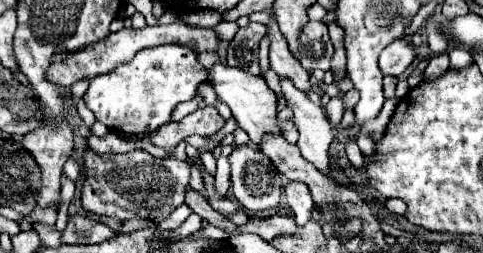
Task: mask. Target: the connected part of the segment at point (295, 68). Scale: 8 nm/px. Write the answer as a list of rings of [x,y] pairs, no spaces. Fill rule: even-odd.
[[[273,20],[267,26],[267,36],[271,38],[271,46],[269,46],[269,60],[271,60],[271,68],[279,74],[279,76],[287,76],[291,78],[291,82],[295,84],[295,88],[299,88],[301,92],[309,92],[311,90],[311,82],[309,82],[309,72],[303,70],[303,66],[299,62],[295,62],[295,58],[291,56],[289,48],[287,48],[287,40],[283,38],[283,34],[279,32],[277,22]]]

